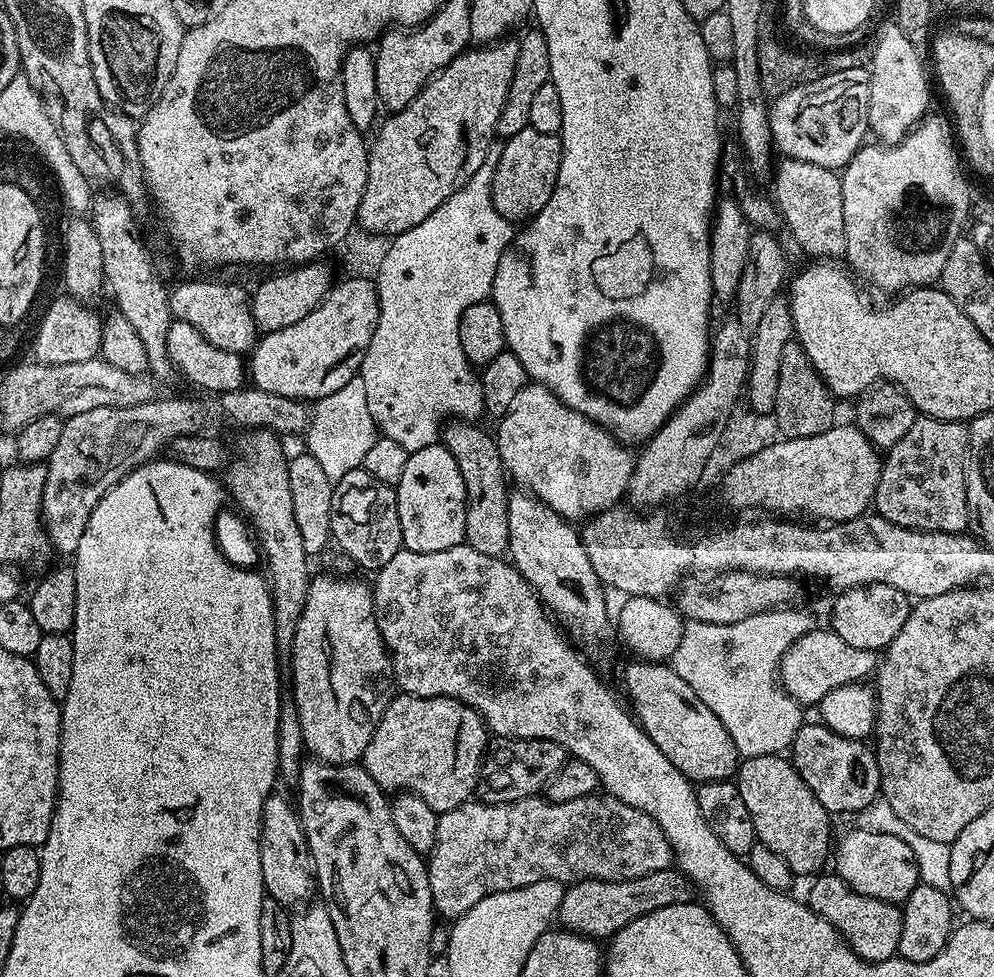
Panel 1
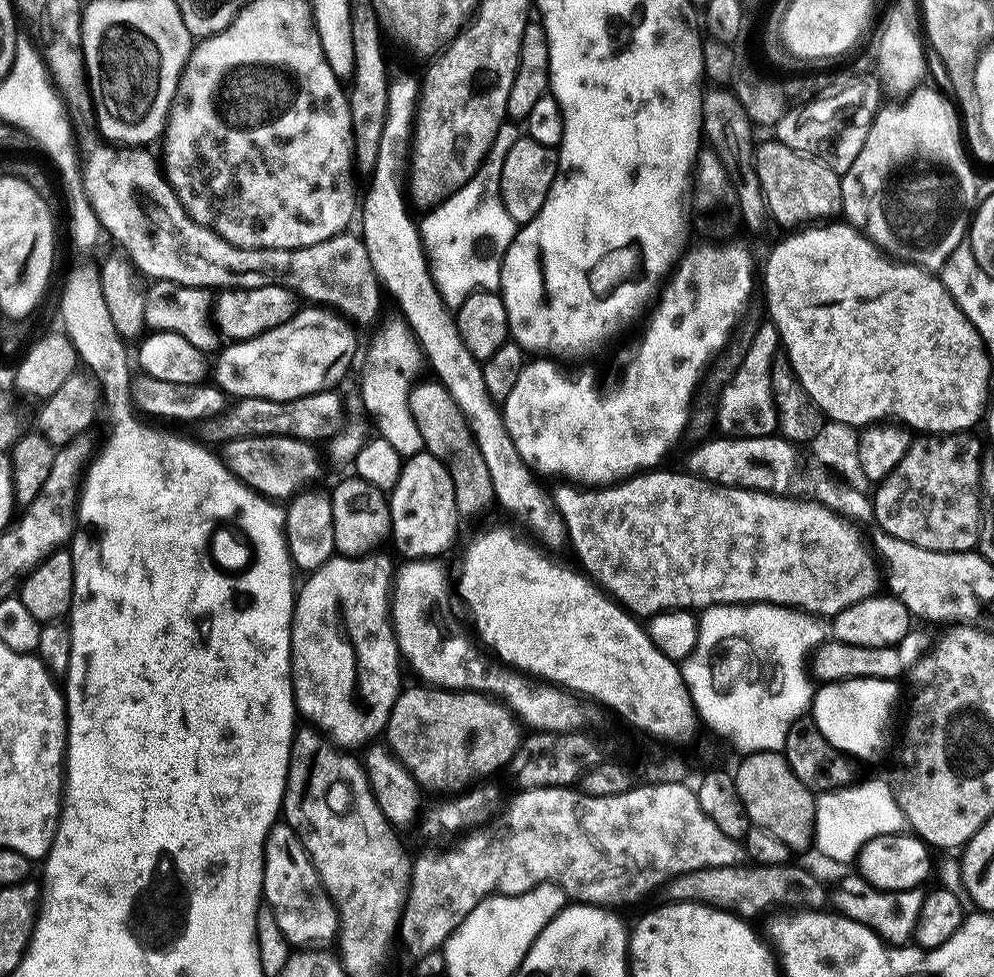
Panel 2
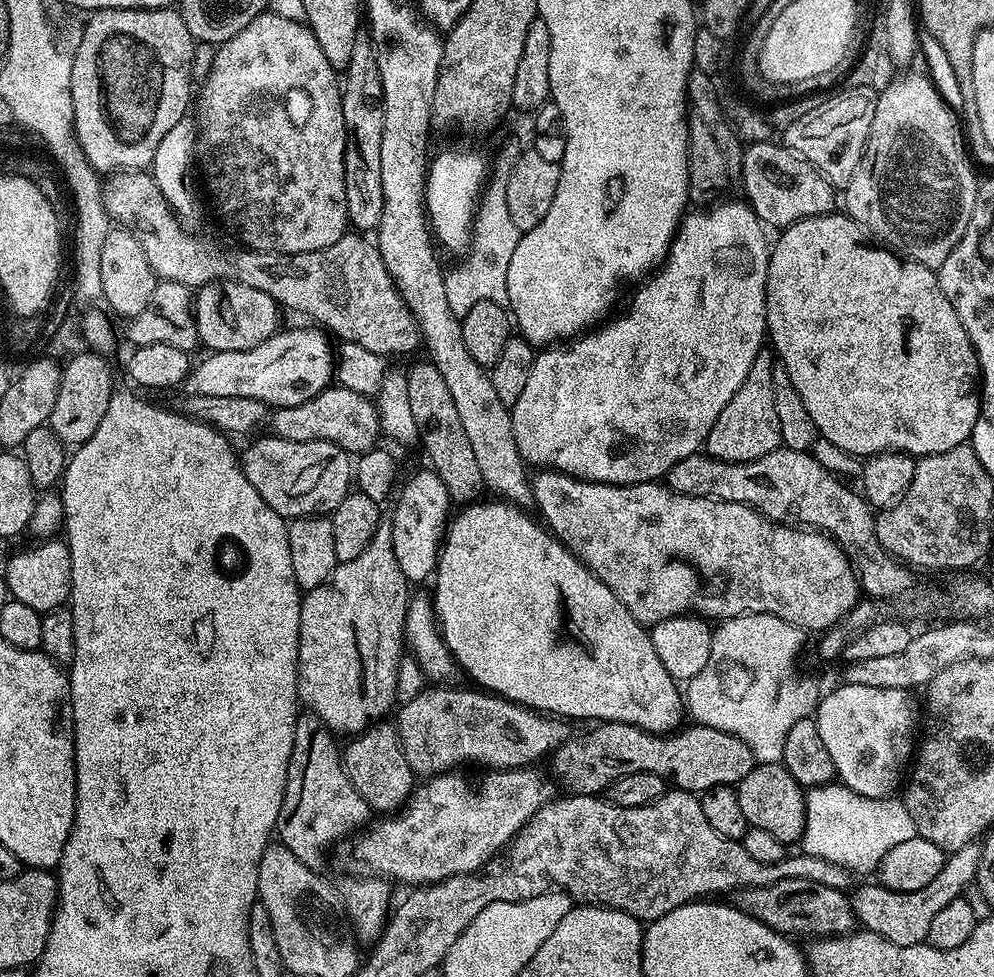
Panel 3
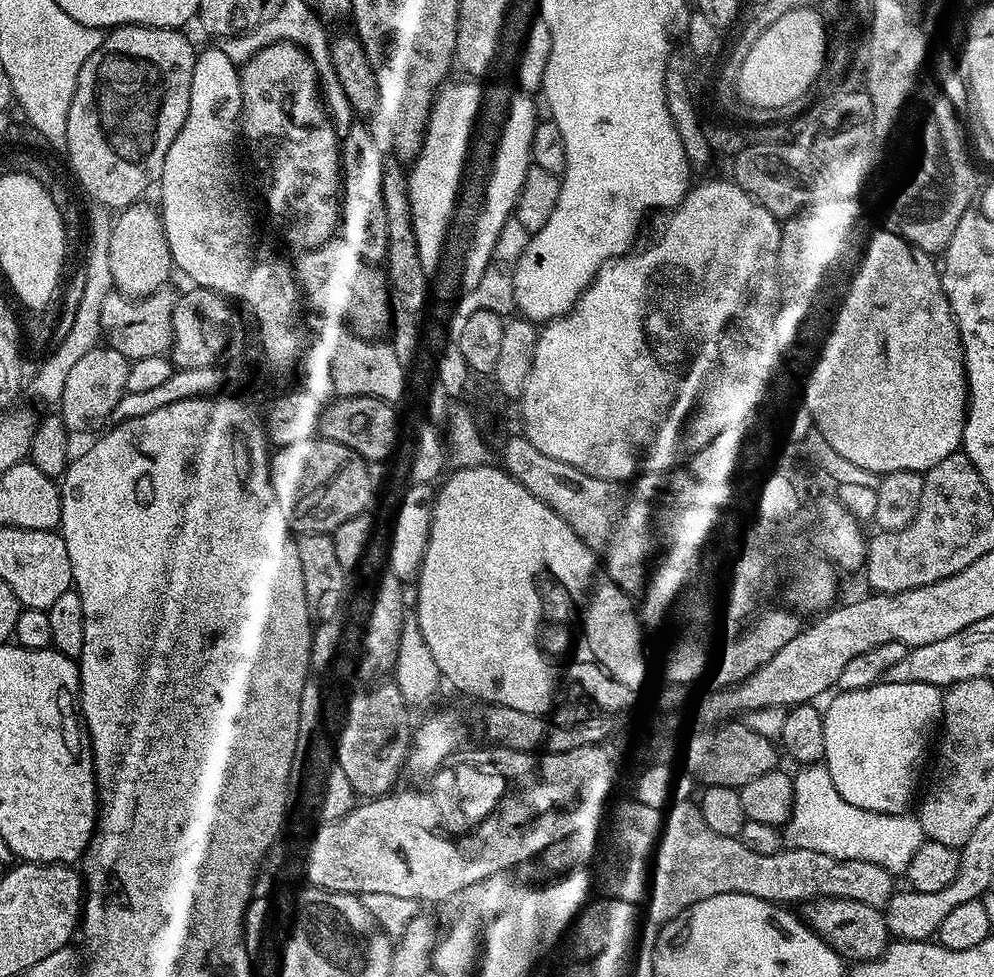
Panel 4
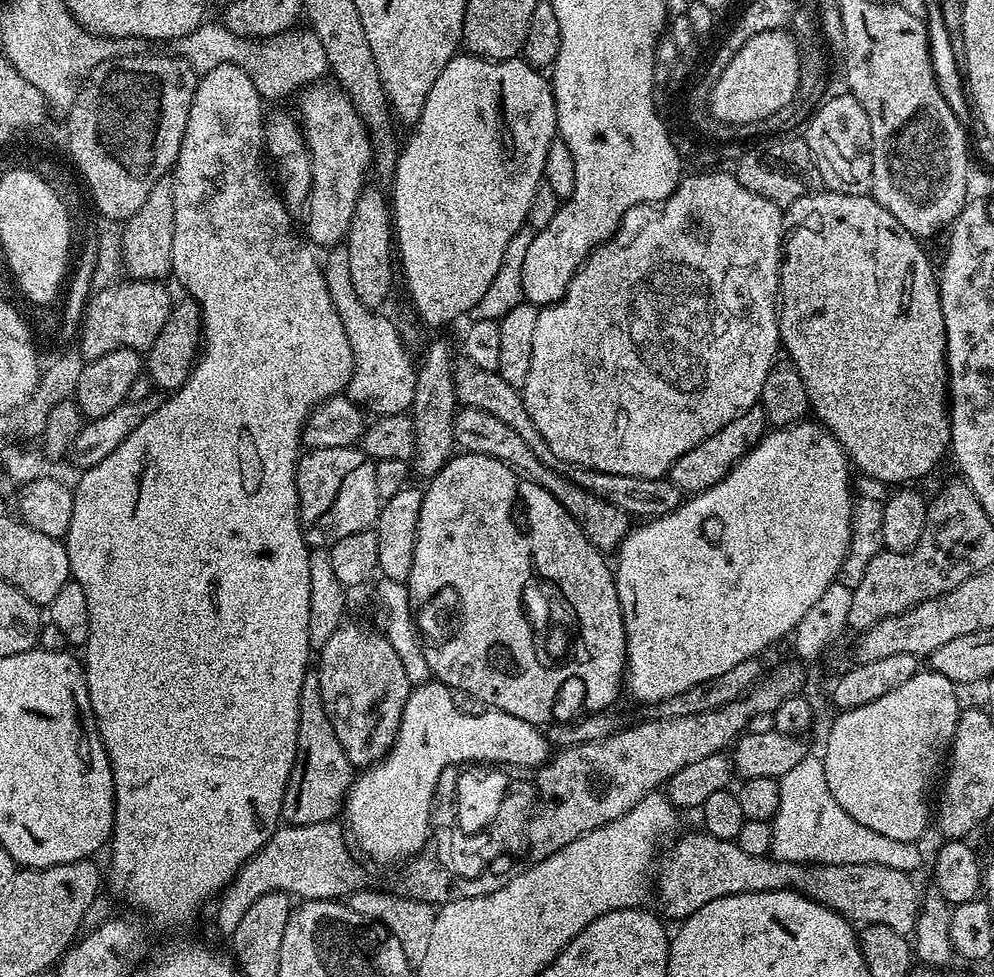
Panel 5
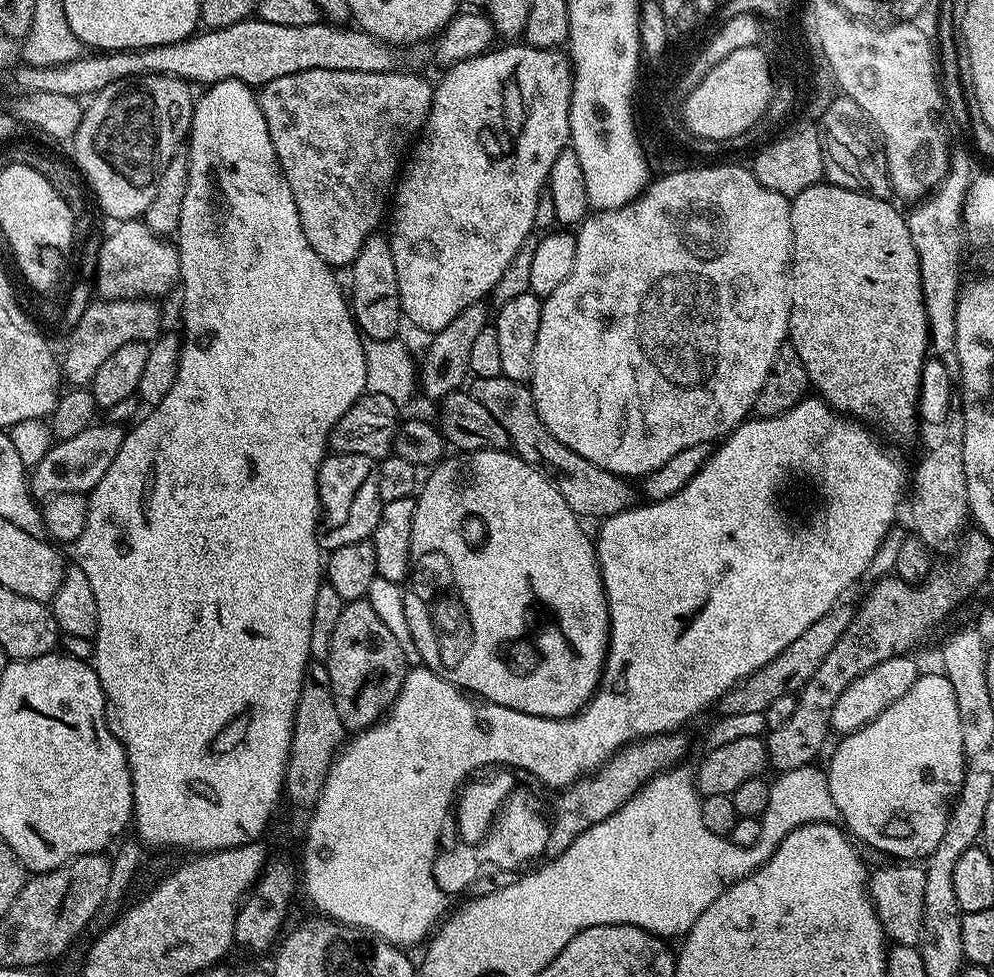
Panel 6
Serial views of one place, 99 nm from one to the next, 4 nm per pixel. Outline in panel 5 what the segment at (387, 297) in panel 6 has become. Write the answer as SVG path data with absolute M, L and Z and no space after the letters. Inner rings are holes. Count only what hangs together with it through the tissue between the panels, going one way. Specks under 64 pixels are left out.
M365 187L364 193L358 198L358 206L354 206L354 218L350 222L346 243L355 293L365 306L379 309L379 304L392 292L392 266L394 270L394 229L390 200L385 193L383 196L376 188Z

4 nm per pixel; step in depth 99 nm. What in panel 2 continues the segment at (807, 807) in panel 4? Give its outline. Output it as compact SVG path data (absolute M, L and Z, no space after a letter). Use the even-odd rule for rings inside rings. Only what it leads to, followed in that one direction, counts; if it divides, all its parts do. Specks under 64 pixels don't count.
M887 779L858 784L839 790L824 790L816 796L815 851L820 851L826 859L837 860L840 864L847 860L855 861L866 842L879 836L903 833L906 828L904 815Z

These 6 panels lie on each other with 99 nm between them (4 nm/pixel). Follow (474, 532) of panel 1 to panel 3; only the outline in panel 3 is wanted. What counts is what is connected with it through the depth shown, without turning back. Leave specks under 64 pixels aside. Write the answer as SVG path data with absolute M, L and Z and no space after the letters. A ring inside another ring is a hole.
M424 362L406 372L406 379L407 384L402 392L408 398L419 443L424 443L424 452L432 459L431 467L448 484L448 494L457 505L467 506L479 501L480 491L485 491L486 481L478 466L478 458L474 456L474 446L470 446L470 438L466 438L462 418L458 418L458 406L454 406L454 398L450 398L450 389L442 379L442 374L438 374L430 362Z

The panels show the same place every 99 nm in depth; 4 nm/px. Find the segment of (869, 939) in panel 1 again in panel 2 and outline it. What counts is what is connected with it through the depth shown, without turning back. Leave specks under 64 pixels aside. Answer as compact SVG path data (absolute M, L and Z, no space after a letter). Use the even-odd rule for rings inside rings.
M859 874L846 877L833 892L830 892L830 900L831 896L831 907L839 915L849 916L854 922L866 926L889 946L904 946L913 939L918 910L924 901L924 892L920 888L901 892L881 892L873 884L864 881L864 877Z

